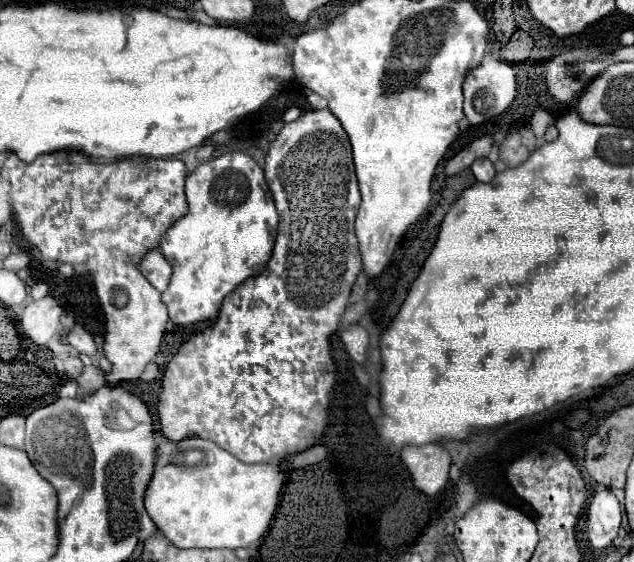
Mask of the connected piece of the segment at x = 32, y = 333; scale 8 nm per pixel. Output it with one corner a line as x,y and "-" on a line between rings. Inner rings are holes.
45,296
25,306
19,318
19,328
23,336
27,336
33,344
45,346
59,332
61,314
63,308
59,302
53,296

